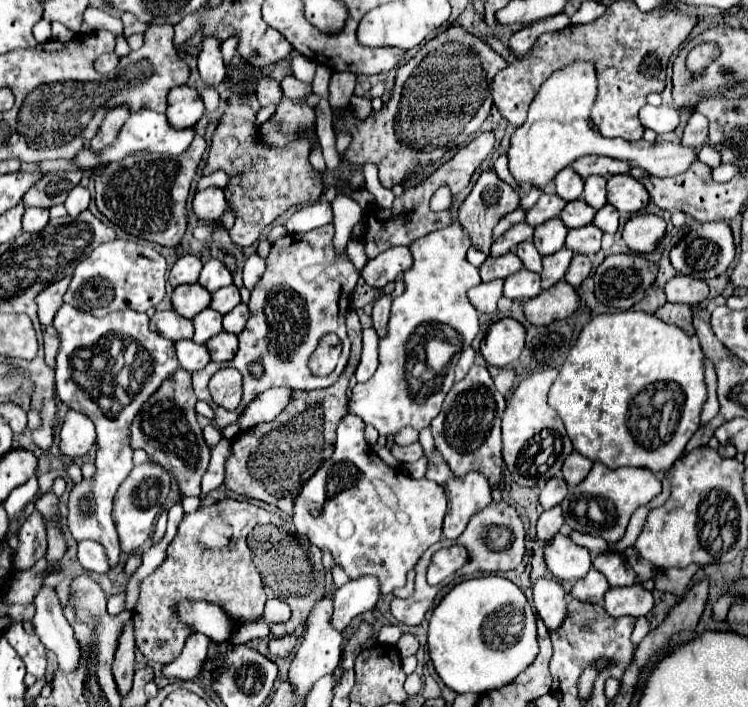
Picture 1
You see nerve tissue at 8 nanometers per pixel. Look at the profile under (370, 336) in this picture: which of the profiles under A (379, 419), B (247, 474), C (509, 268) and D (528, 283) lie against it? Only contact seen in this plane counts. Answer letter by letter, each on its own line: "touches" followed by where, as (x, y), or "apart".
A: touches (377, 364)
B: touches (361, 351)
C: apart
D: apart

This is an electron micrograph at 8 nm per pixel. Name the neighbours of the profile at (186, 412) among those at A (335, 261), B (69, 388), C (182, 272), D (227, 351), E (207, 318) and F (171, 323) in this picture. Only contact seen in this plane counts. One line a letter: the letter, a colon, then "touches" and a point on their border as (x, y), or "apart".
A: touches (192, 386)
B: touches (144, 404)
C: apart
D: apart
E: apart
F: apart

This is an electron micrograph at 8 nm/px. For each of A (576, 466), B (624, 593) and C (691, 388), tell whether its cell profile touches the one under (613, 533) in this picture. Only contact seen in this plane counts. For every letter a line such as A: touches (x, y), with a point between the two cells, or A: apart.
A: touches (585, 477)
B: apart
C: touches (626, 466)

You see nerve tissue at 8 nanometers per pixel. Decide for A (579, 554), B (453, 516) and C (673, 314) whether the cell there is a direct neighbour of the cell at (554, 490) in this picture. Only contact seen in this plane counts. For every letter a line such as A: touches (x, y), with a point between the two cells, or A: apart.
A: apart
B: apart
C: apart

